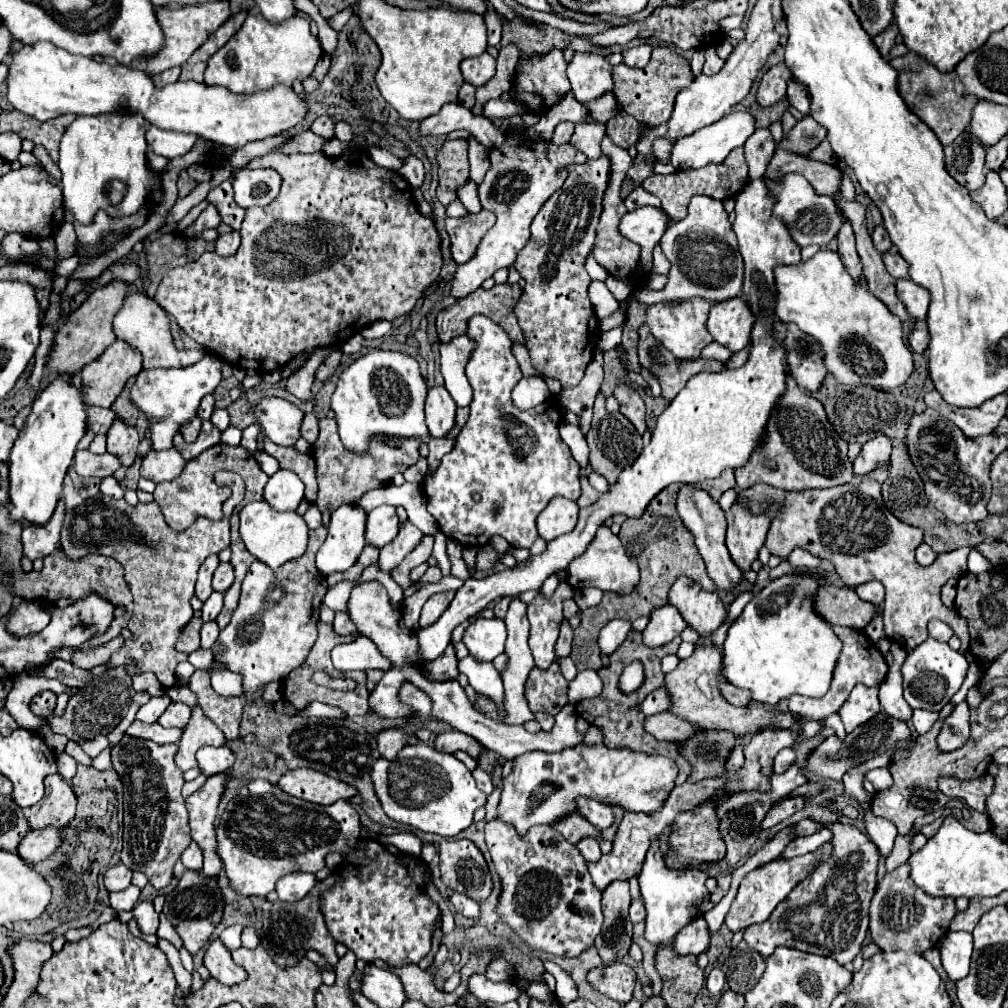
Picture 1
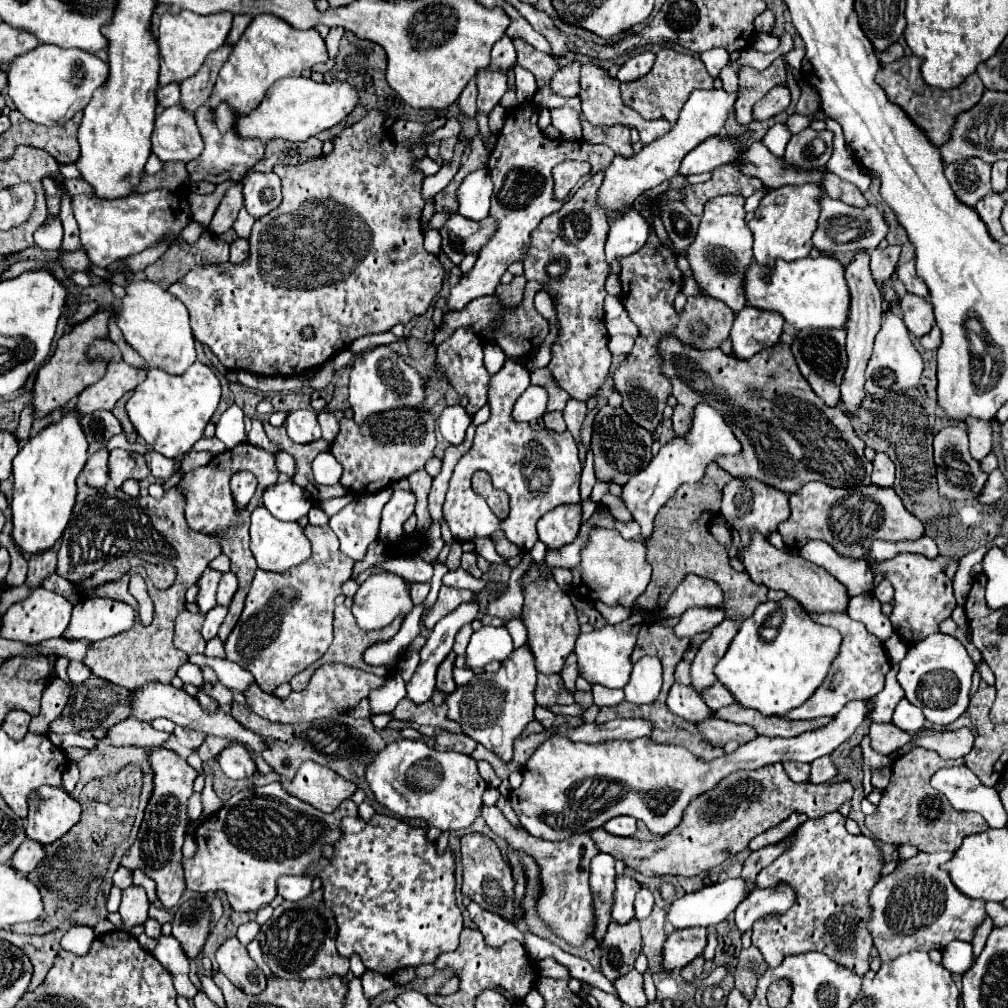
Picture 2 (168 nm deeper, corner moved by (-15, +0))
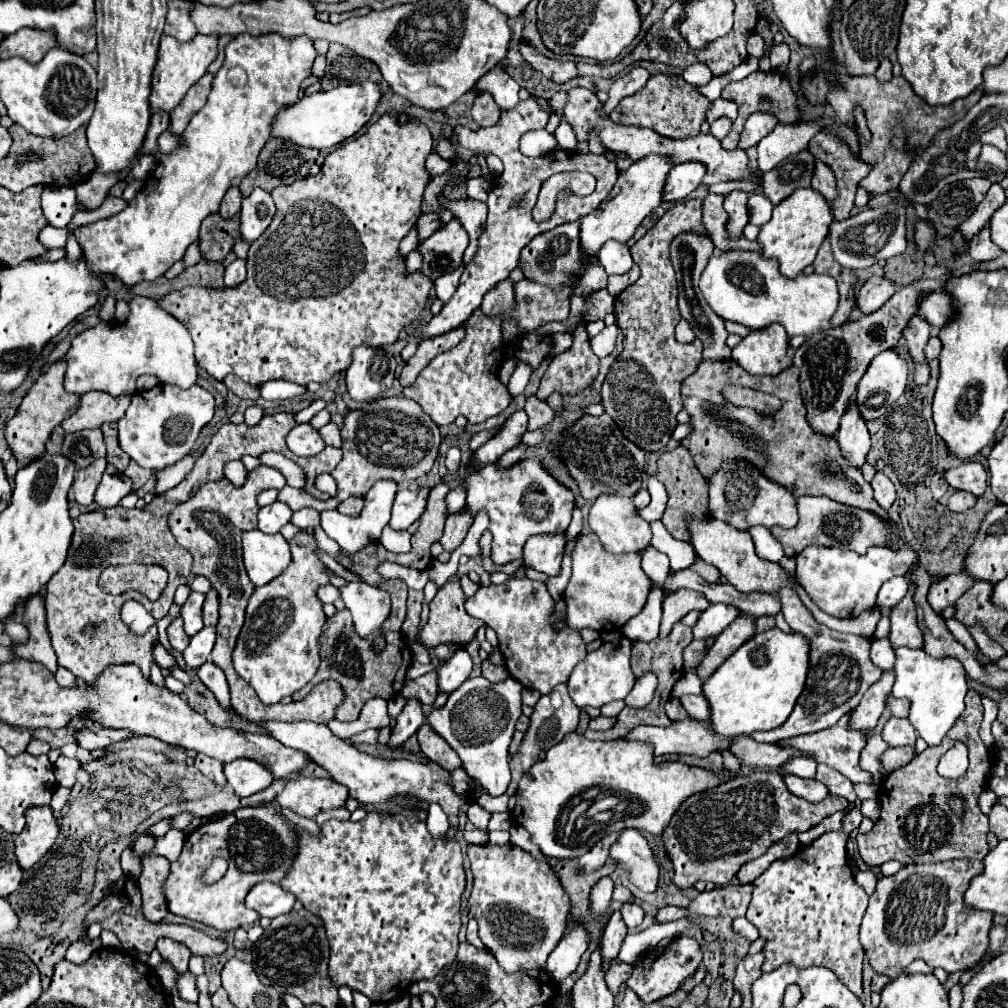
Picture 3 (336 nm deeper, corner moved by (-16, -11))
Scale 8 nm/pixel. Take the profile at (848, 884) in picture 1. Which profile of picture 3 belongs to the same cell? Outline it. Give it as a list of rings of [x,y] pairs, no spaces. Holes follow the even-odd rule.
[[[853,808],[842,820],[843,826],[840,831],[824,833],[818,839],[814,839],[810,845],[800,847],[796,855],[774,861],[754,881],[754,893],[752,893],[746,919],[752,921],[754,927],[760,931],[760,937],[766,939],[766,945],[762,949],[762,955],[764,955],[762,973],[772,973],[784,963],[792,963],[800,969],[822,965],[822,967],[832,969],[854,995],[862,997],[864,949],[858,941],[858,927],[868,907],[868,893],[854,881],[854,873],[848,865],[848,851],[846,851],[847,838],[862,820],[863,815],[860,809]]]

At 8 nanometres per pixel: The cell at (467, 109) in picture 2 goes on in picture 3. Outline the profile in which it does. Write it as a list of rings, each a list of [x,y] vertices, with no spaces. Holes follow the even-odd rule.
[[[498,63],[496,67],[492,67],[478,83],[476,87],[472,89],[476,95],[478,93],[492,93],[495,102],[499,105],[501,110],[508,111],[512,107],[516,107],[518,103],[518,91],[520,91],[520,85],[516,83],[516,79],[512,79],[504,65]]]

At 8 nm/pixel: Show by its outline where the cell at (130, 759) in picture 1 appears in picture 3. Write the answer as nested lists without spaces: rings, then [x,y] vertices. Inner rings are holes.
[[[142,833],[132,851],[140,857],[140,877],[138,877],[138,885],[140,885],[140,893],[142,893],[142,909],[144,909],[144,917],[150,921],[162,921],[168,915],[168,903],[164,903],[164,891],[162,891],[162,883],[164,879],[168,879],[168,867],[170,861],[166,857],[160,855],[152,855],[156,837]]]

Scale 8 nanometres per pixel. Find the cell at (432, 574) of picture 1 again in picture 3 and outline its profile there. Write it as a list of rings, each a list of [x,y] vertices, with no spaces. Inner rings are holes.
[[[458,511],[458,513],[454,513],[454,515],[450,515],[450,517],[446,519],[444,535],[442,535],[442,539],[440,539],[444,551],[452,553],[452,551],[456,551],[456,549],[462,545],[464,537],[466,537],[470,525],[472,525],[472,521],[474,521],[472,515],[466,513],[466,511]]]

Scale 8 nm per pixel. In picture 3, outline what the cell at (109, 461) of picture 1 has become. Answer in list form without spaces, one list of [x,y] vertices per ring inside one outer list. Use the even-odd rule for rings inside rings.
[[[96,459],[92,465],[76,471],[72,493],[80,505],[90,505],[94,501],[94,493],[96,487],[100,485],[104,469],[106,469],[106,459]]]

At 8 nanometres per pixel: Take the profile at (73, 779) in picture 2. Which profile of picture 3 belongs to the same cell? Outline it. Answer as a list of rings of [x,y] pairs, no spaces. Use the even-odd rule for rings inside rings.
[[[56,787],[54,795],[52,795],[52,803],[50,803],[50,807],[58,813],[58,811],[68,803],[68,799],[70,799],[70,789],[68,789],[68,787]]]

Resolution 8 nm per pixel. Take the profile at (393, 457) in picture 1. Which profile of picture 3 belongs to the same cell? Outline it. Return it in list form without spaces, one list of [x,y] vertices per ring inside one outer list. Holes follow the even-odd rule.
[[[406,397],[376,399],[360,409],[348,411],[344,419],[344,427],[342,427],[344,457],[338,463],[338,467],[332,471],[332,477],[338,481],[336,497],[320,501],[302,489],[286,485],[280,491],[278,499],[288,503],[293,511],[302,508],[313,508],[319,512],[336,509],[340,502],[348,497],[364,497],[370,491],[370,487],[380,479],[392,479],[396,483],[404,483],[426,475],[438,457],[440,441],[442,437],[438,425],[432,423],[430,415],[418,403],[412,403]],[[368,457],[378,457],[378,463],[374,463],[374,459],[370,461]]]

